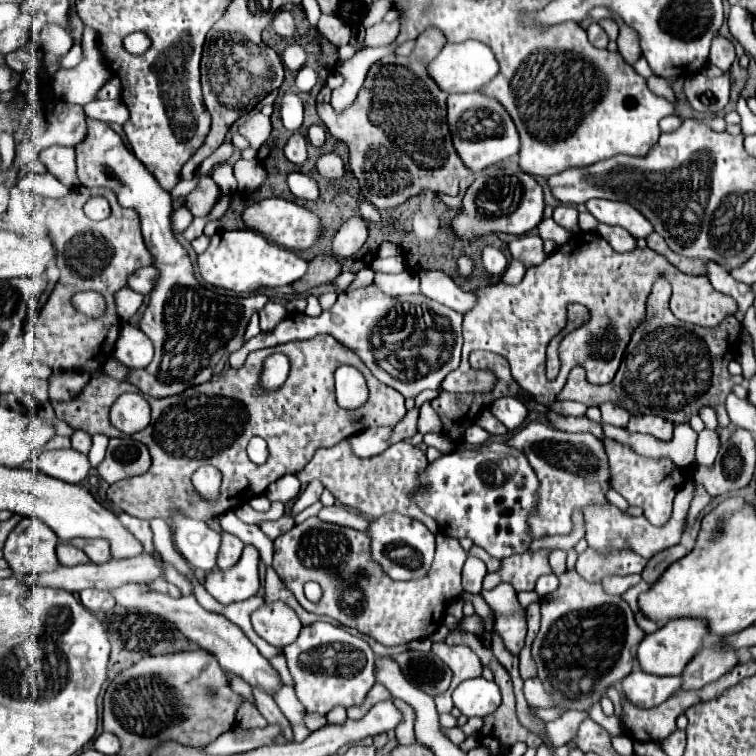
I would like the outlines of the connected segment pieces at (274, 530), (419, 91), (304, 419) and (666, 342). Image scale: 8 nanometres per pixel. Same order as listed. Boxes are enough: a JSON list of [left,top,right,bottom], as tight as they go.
[[258,515,294,539],[324,27,472,209],[106,335,406,521],[556,279,744,427]]

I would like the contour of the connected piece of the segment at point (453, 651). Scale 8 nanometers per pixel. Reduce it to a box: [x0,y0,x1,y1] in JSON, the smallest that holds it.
[432,641,482,687]

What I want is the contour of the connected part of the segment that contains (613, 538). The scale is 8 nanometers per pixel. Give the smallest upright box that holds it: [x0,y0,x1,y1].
[584,483,694,560]

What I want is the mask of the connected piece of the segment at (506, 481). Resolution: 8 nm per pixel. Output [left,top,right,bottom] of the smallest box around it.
[412,443,538,559]

